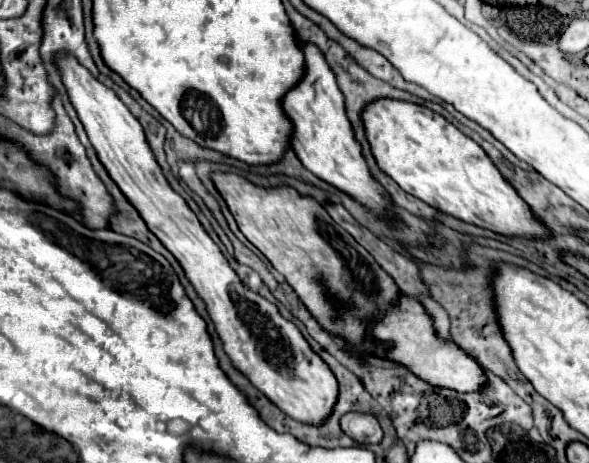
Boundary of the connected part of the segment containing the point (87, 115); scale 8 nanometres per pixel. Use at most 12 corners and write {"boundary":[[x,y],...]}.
{"boundary":[[58,61],[98,159],[204,299],[224,351],[282,413],[322,425],[338,381],[232,271],[142,125]]}

